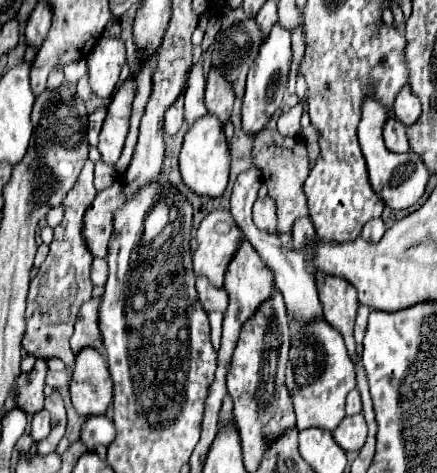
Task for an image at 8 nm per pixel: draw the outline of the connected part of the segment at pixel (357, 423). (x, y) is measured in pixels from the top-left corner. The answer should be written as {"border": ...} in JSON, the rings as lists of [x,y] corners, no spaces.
{"border":[[[362,414],[356,416],[346,416],[338,428],[332,432],[334,440],[346,450],[360,450],[364,440],[366,440],[366,420]]]}

